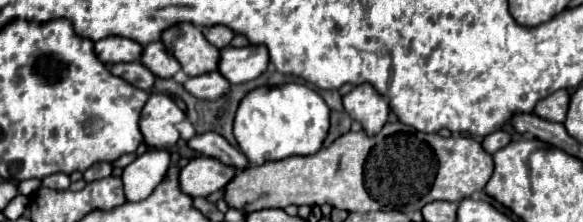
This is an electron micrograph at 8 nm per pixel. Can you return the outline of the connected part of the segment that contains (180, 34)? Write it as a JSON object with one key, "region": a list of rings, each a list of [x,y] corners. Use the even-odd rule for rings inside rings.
{"region":[[[181,23],[173,25],[173,29],[165,29],[161,43],[177,57],[181,69],[191,77],[217,69],[219,49],[205,41],[205,35],[197,25]]]}

